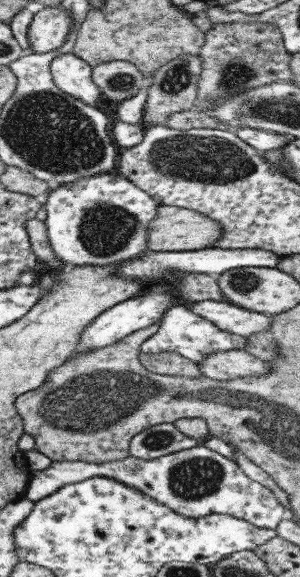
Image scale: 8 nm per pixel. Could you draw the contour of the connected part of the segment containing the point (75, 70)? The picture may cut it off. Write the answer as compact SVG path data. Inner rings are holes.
M64 52L51 62L51 73L56 87L62 93L97 106L100 90L92 80L91 66L73 52Z

